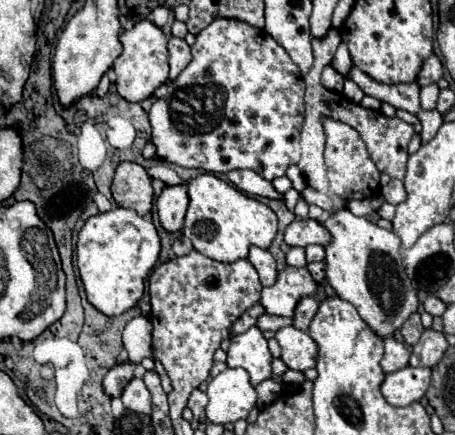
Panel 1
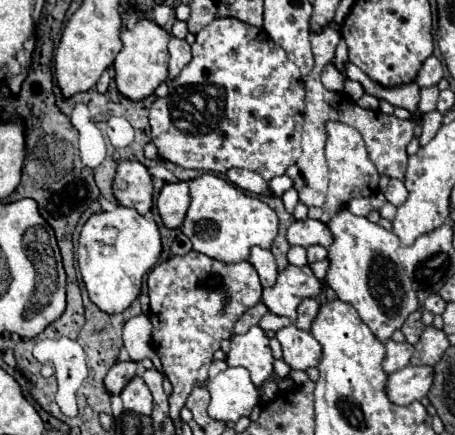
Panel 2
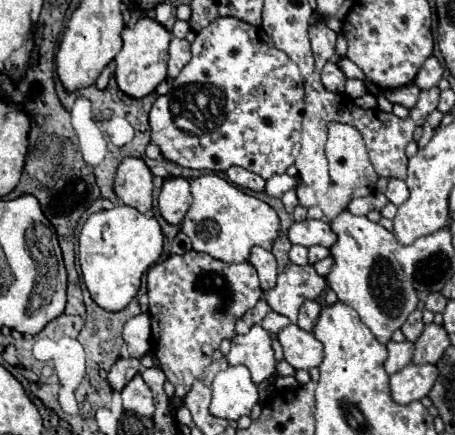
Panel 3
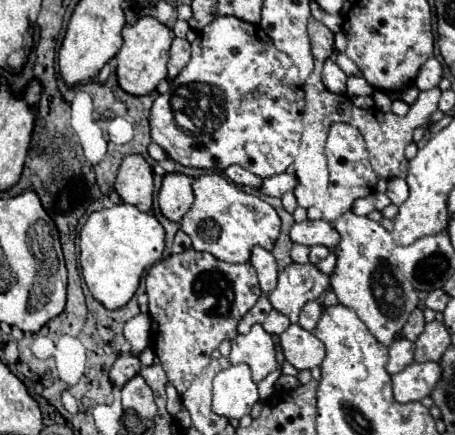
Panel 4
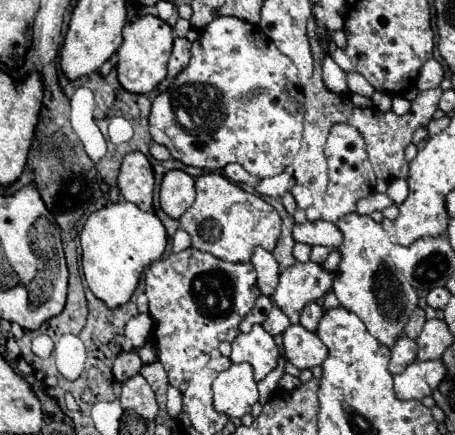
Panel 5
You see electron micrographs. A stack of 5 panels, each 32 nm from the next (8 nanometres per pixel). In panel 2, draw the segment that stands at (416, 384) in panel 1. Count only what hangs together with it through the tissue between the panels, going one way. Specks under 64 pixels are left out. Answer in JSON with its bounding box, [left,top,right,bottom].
[386,366,432,406]

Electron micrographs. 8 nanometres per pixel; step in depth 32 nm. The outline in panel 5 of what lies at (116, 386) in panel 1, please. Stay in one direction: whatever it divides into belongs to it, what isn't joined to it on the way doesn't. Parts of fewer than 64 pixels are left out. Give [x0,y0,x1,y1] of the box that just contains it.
[112,350,142,382]

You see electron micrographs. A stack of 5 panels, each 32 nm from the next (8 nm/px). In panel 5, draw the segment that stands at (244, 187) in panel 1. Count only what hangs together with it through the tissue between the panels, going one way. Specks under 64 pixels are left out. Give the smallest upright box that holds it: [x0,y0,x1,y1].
[224,164,258,184]

